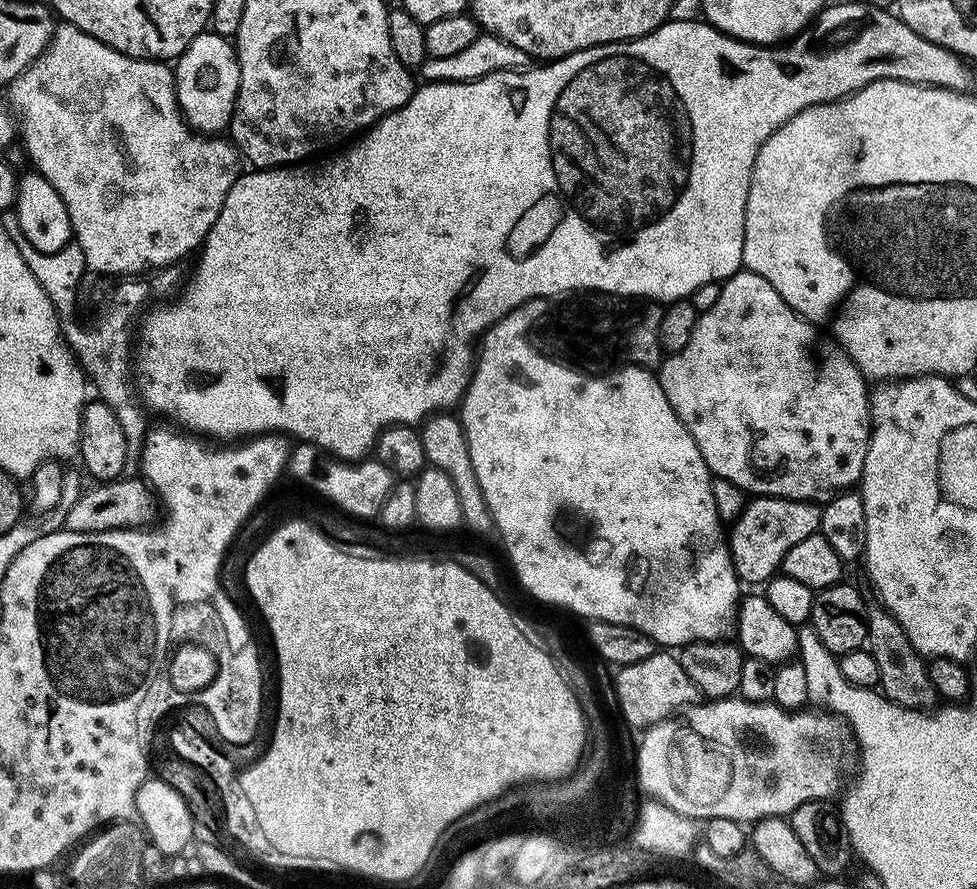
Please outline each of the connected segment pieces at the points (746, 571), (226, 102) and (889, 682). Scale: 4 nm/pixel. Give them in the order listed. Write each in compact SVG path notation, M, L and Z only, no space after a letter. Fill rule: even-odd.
M777 496L749 499L740 511L740 517L731 521L726 532L730 558L741 585L767 585L781 571L788 551L793 546L798 546L802 538L810 538L819 533L821 511L821 505L810 500L787 500Z
M211 30L199 32L174 64L176 100L188 127L200 134L220 134L231 125L240 85L240 67L231 39Z
M883 606L875 607L869 607L866 612L868 621L866 647L878 665L879 691L890 702L903 708L931 709L937 703L935 700L938 700L938 690L930 682L930 674L925 661L920 653L914 650L912 643L906 638L906 634L898 626L895 618Z

